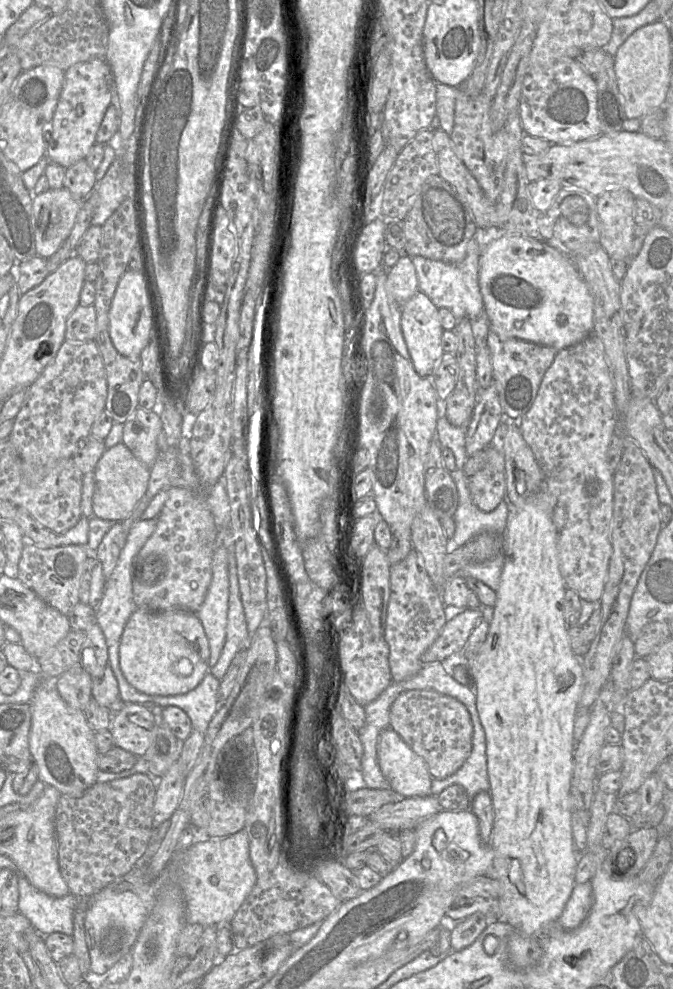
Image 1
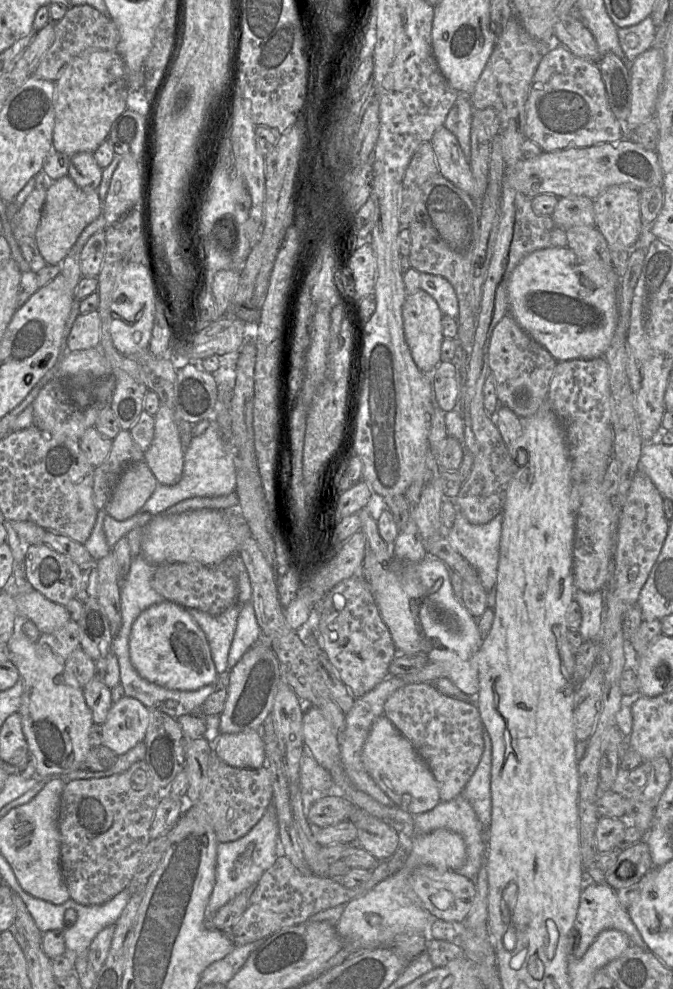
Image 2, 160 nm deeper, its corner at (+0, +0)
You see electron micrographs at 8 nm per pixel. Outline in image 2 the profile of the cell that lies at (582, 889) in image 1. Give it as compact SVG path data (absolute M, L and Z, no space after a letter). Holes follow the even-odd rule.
M586 882L581 891L578 911L574 922L574 930L578 932L579 941L572 952L571 958L582 958L598 934L605 929L621 931L628 936L632 945L648 950L646 943L632 922L627 909L619 904L616 891L606 883Z

